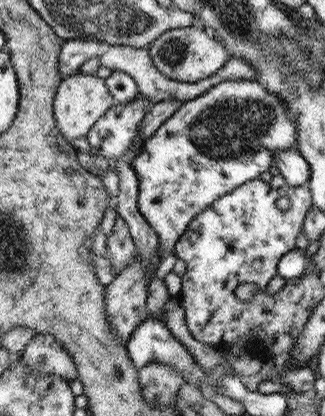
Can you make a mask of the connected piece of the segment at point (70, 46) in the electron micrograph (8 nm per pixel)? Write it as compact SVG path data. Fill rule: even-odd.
M92 38L67 40L59 56L61 76L66 78L76 74L83 63L99 55L104 48L104 43Z

